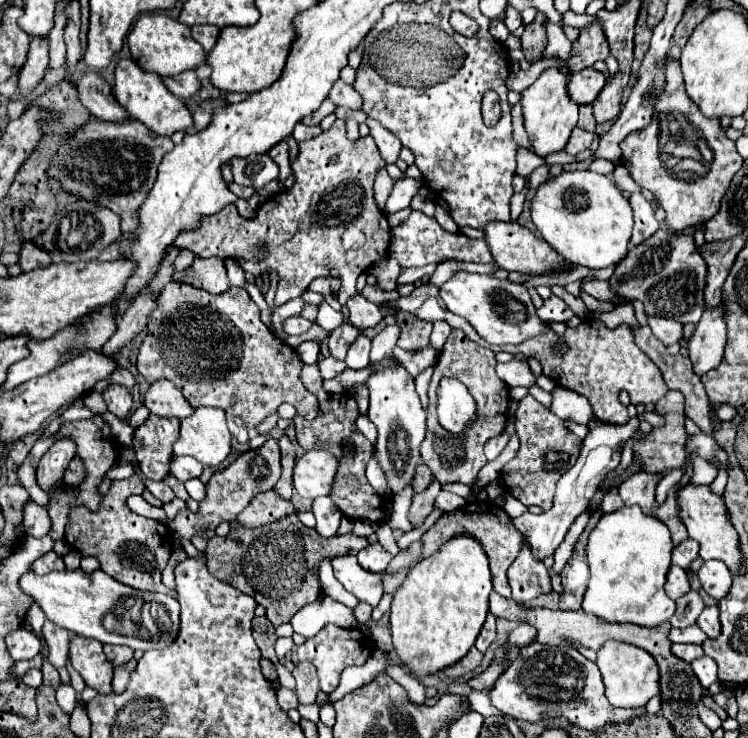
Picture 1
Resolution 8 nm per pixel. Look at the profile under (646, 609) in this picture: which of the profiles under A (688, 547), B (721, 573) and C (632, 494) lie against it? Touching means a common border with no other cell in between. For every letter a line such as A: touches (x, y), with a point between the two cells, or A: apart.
A: touches (671, 555)
B: apart
C: touches (640, 509)

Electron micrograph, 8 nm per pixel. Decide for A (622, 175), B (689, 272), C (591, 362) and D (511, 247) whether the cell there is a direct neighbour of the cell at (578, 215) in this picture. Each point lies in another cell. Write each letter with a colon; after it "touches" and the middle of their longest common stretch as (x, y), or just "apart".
A: touches (616, 185)
B: touches (624, 257)
C: apart
D: touches (550, 246)

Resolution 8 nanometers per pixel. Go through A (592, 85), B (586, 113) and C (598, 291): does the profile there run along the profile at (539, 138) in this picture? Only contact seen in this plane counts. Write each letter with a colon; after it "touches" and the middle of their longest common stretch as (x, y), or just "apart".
A: touches (568, 92)
B: touches (577, 115)
C: apart

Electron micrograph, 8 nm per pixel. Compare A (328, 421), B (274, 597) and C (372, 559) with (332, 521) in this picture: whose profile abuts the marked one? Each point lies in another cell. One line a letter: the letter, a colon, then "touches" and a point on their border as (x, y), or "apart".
A: touches (335, 504)
B: touches (322, 536)
C: apart

